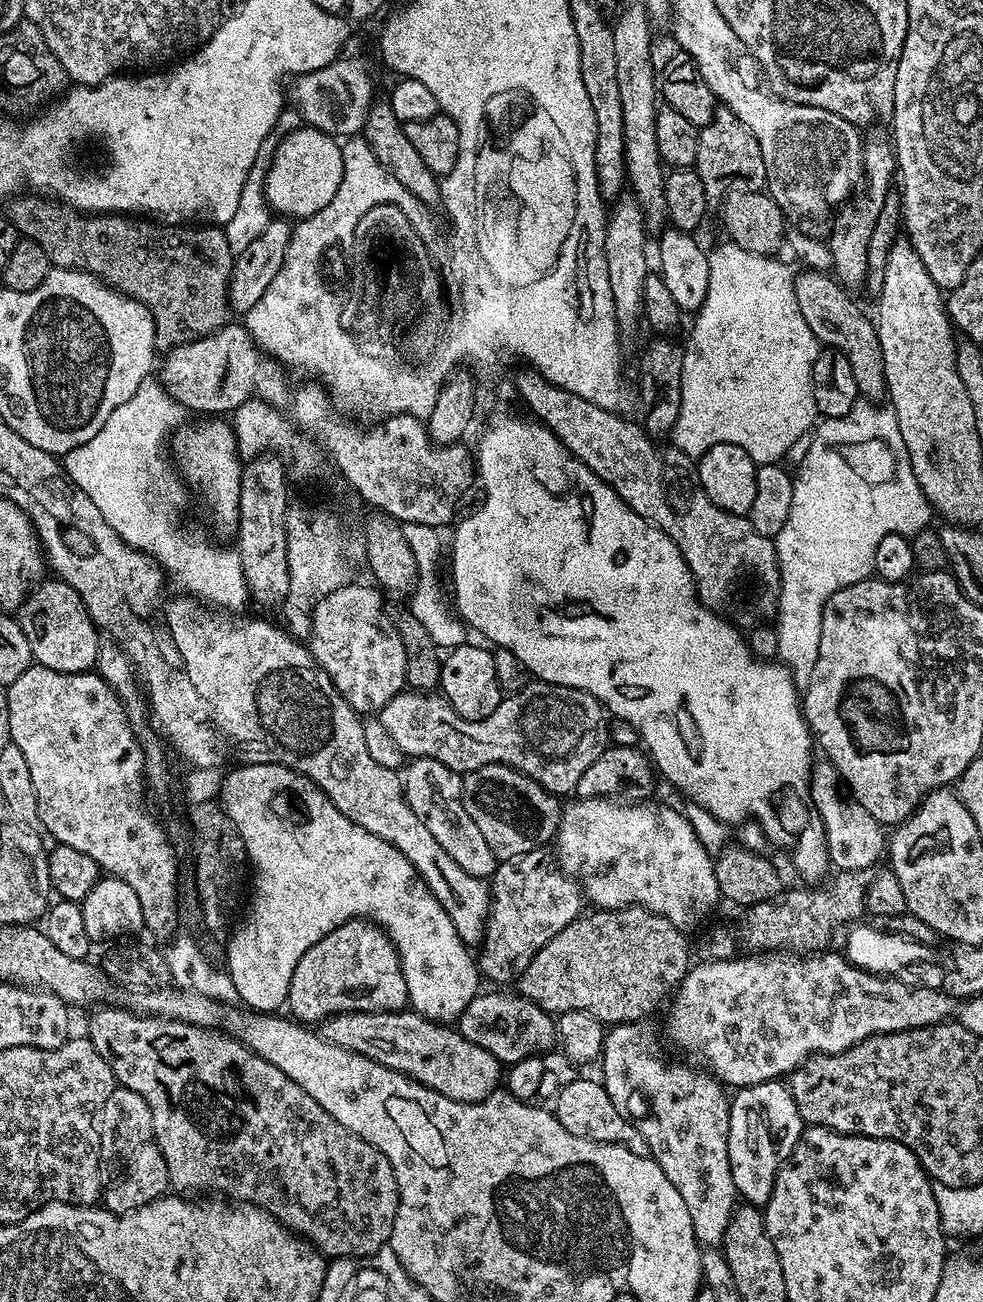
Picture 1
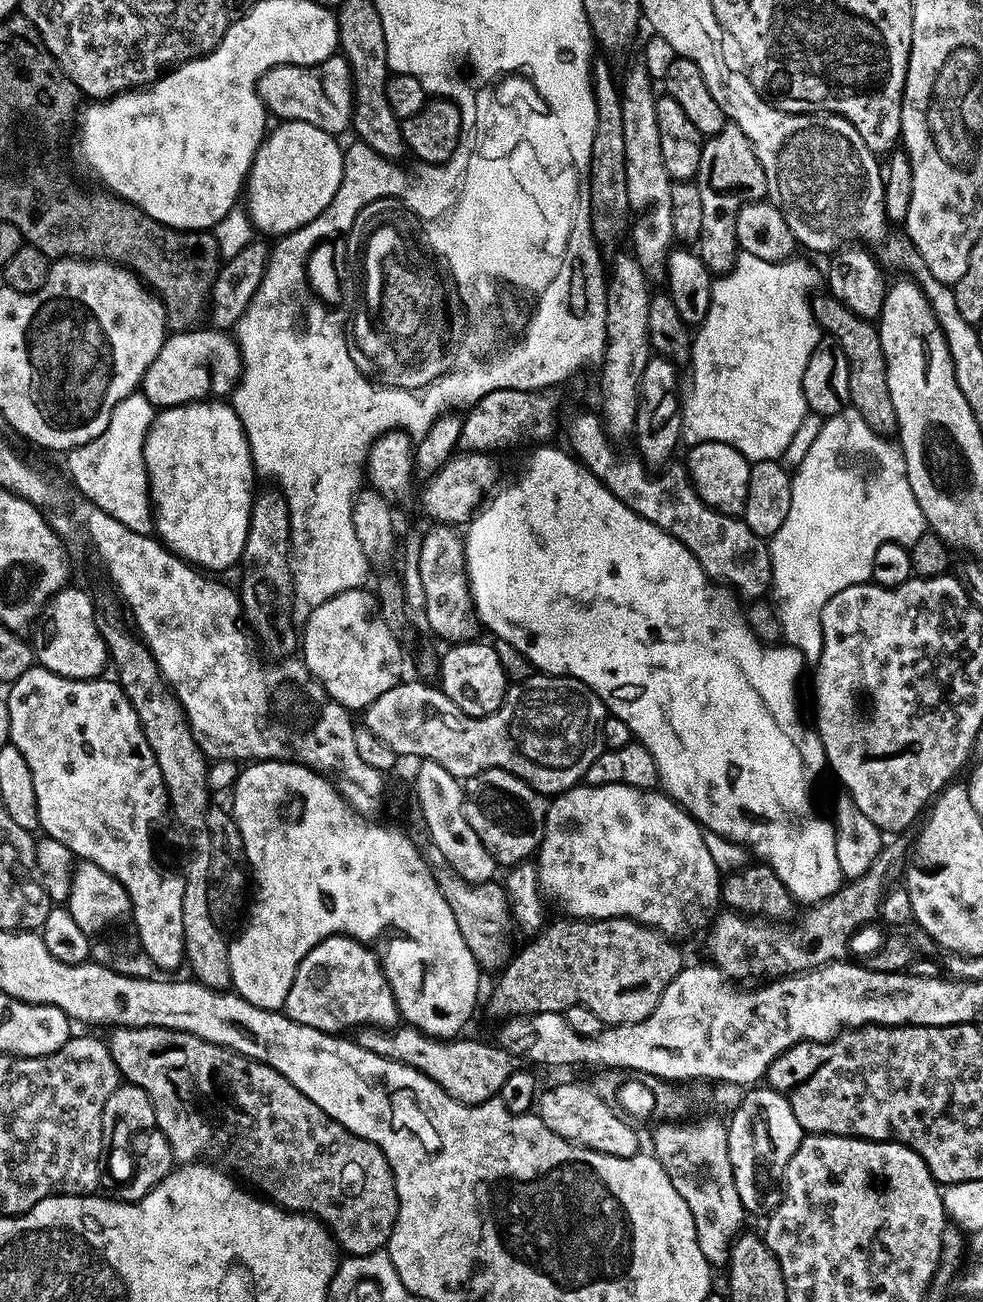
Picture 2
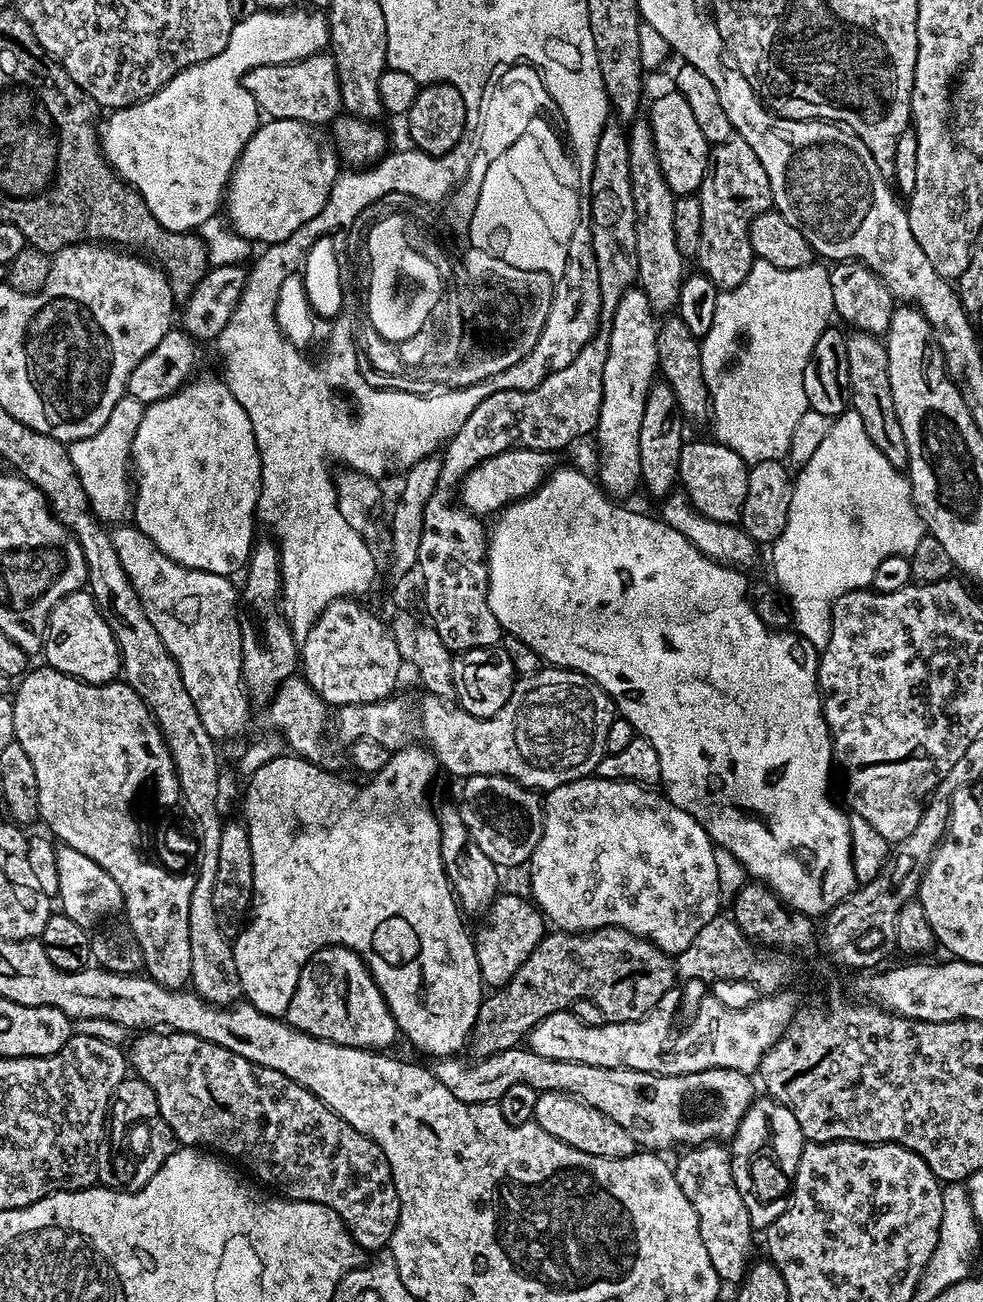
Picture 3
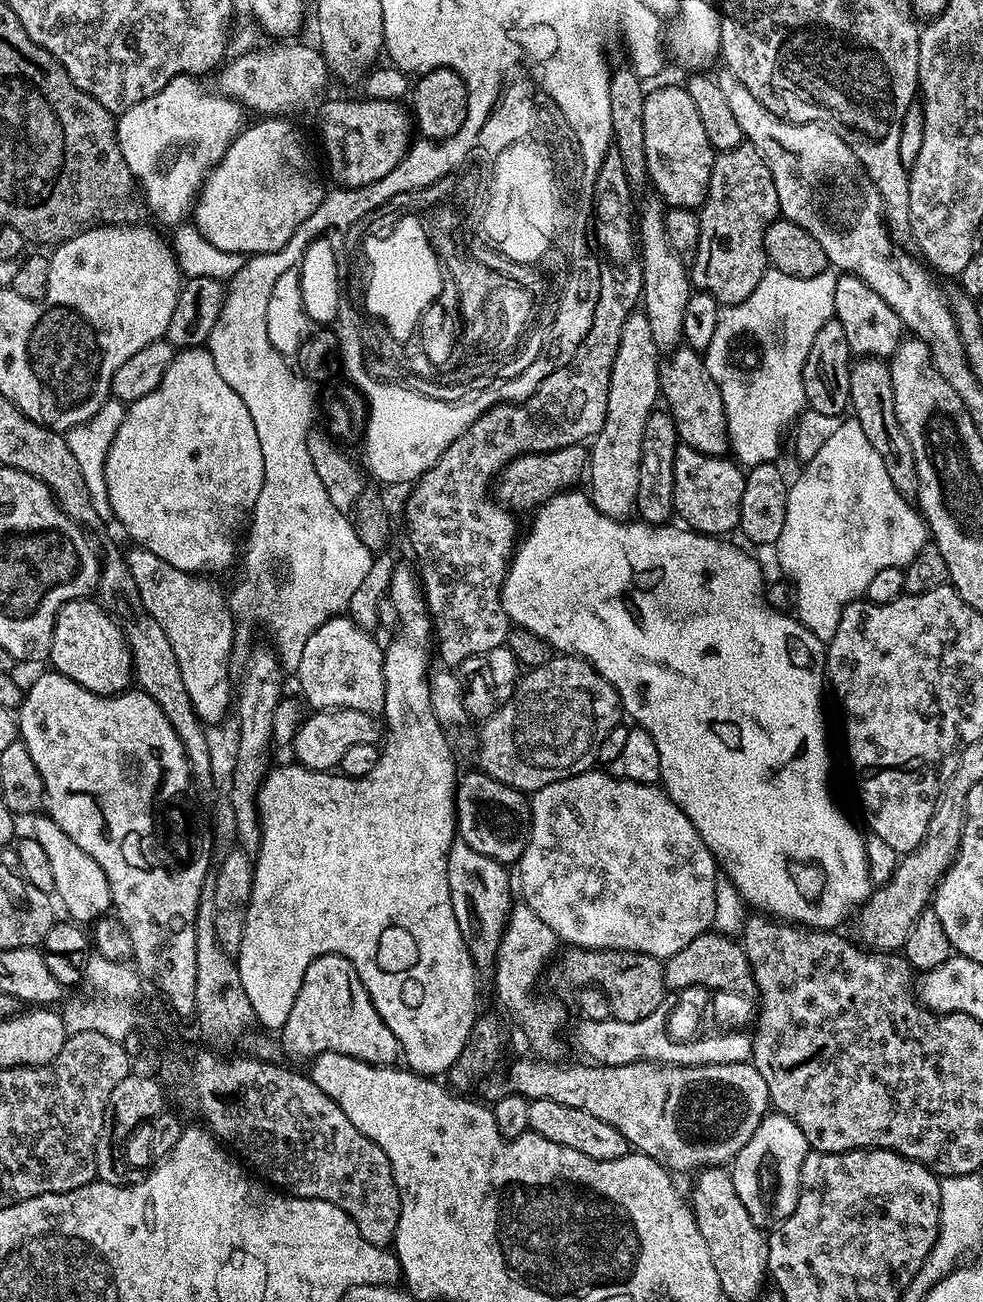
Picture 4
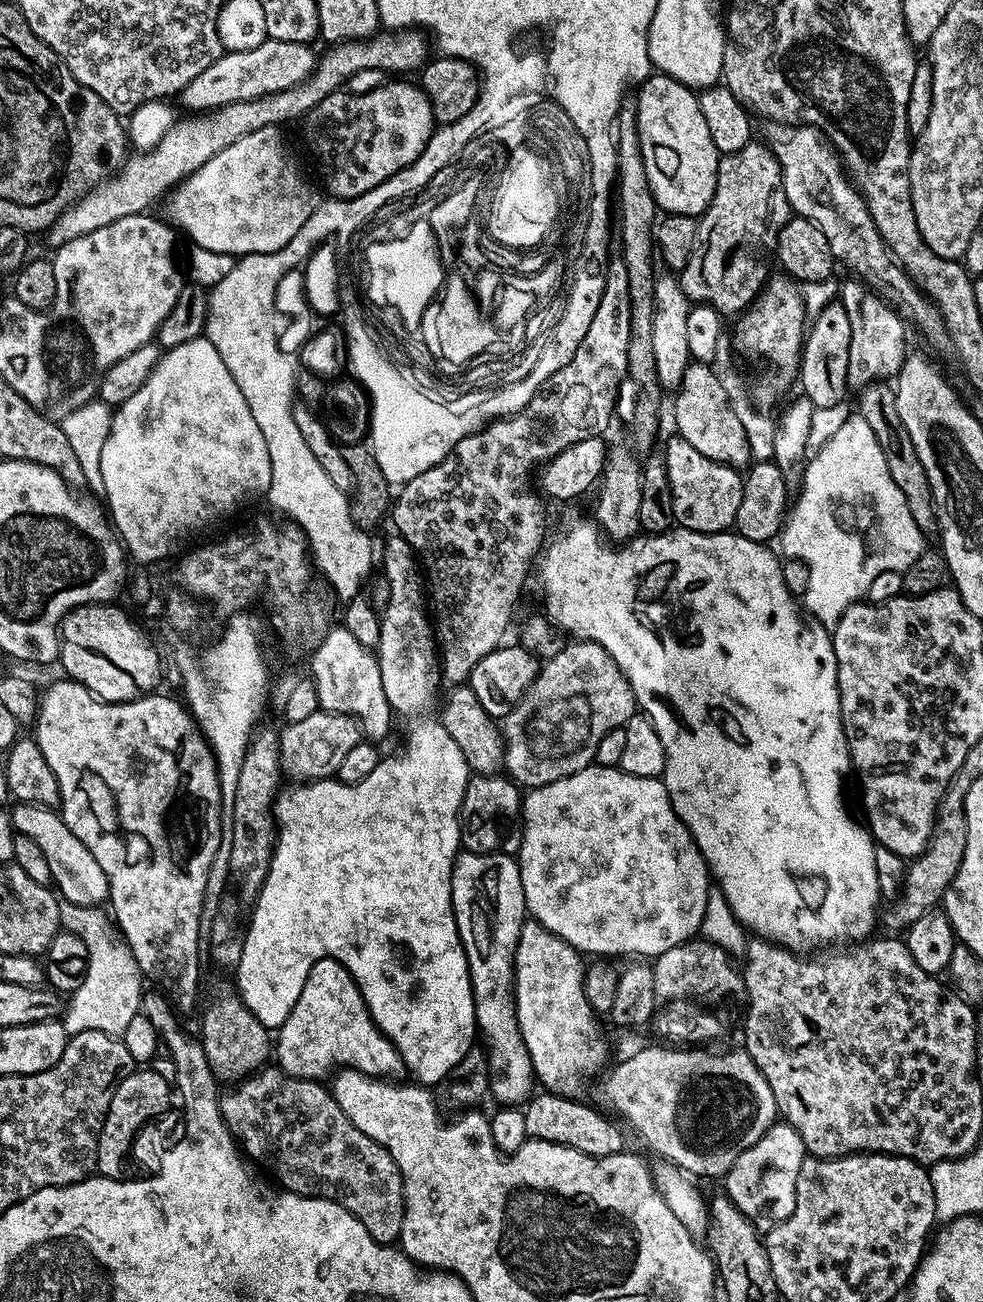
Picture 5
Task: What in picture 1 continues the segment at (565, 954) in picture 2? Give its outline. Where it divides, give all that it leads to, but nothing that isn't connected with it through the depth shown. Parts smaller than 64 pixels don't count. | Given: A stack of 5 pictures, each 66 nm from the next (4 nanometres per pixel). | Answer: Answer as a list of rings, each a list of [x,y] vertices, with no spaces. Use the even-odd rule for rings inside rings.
[[[609,908],[589,913],[558,930],[534,954],[518,981],[519,995],[534,1001],[543,1012],[582,1010],[594,1014],[605,1026],[643,1021],[687,974],[689,937],[665,916],[645,908]]]

